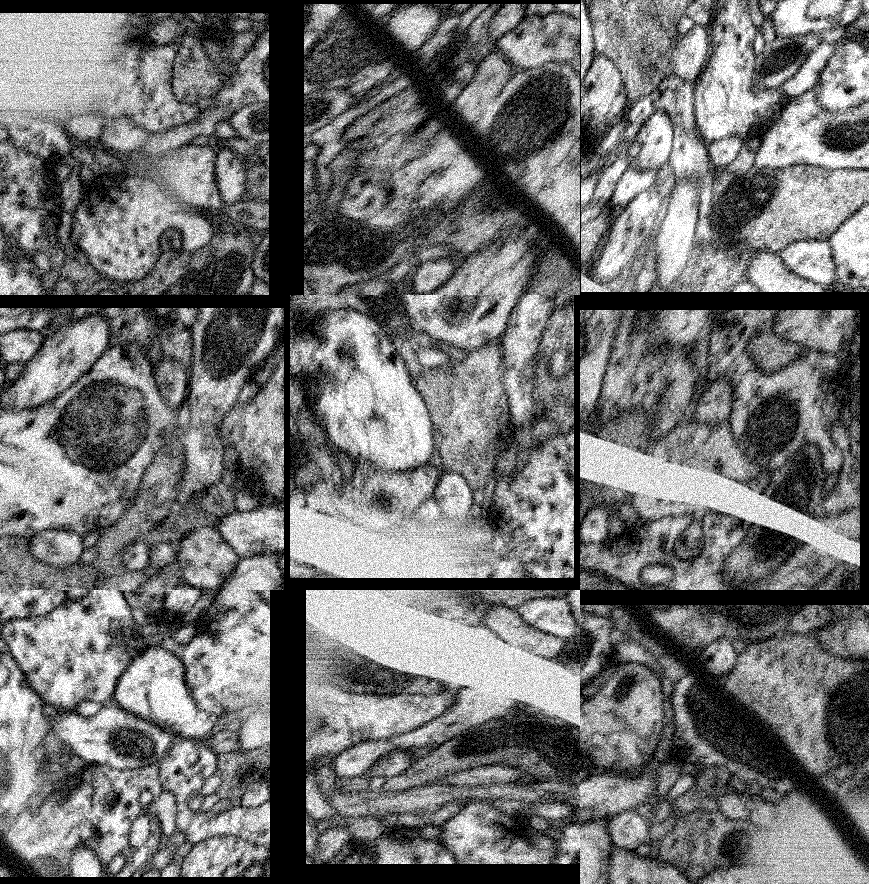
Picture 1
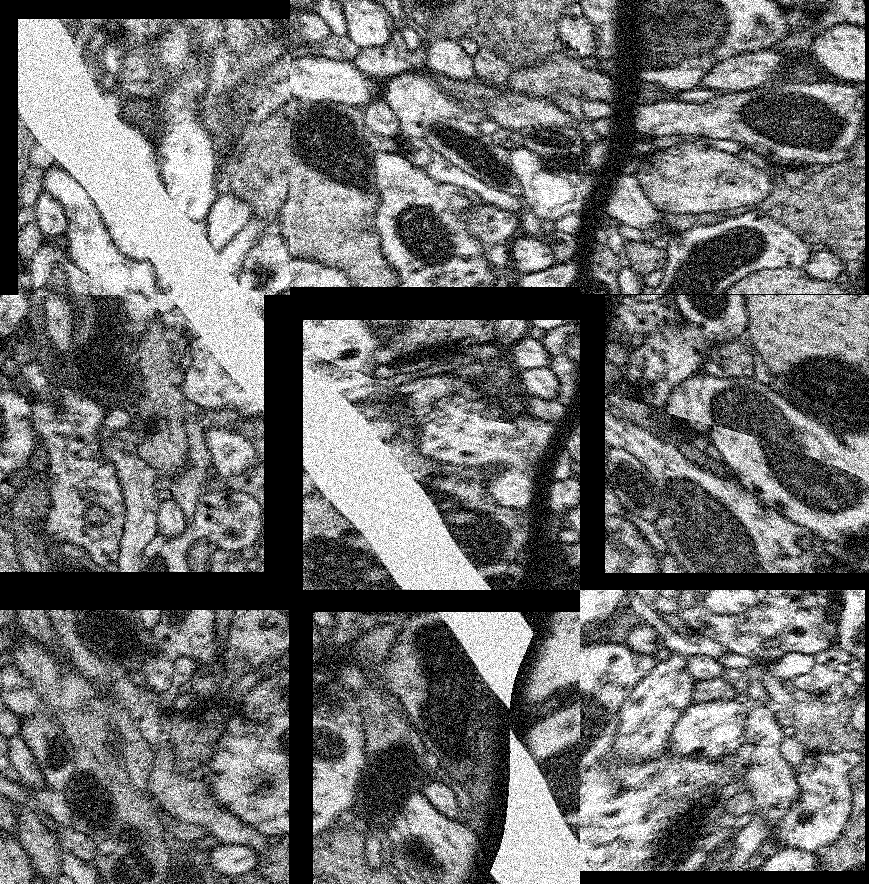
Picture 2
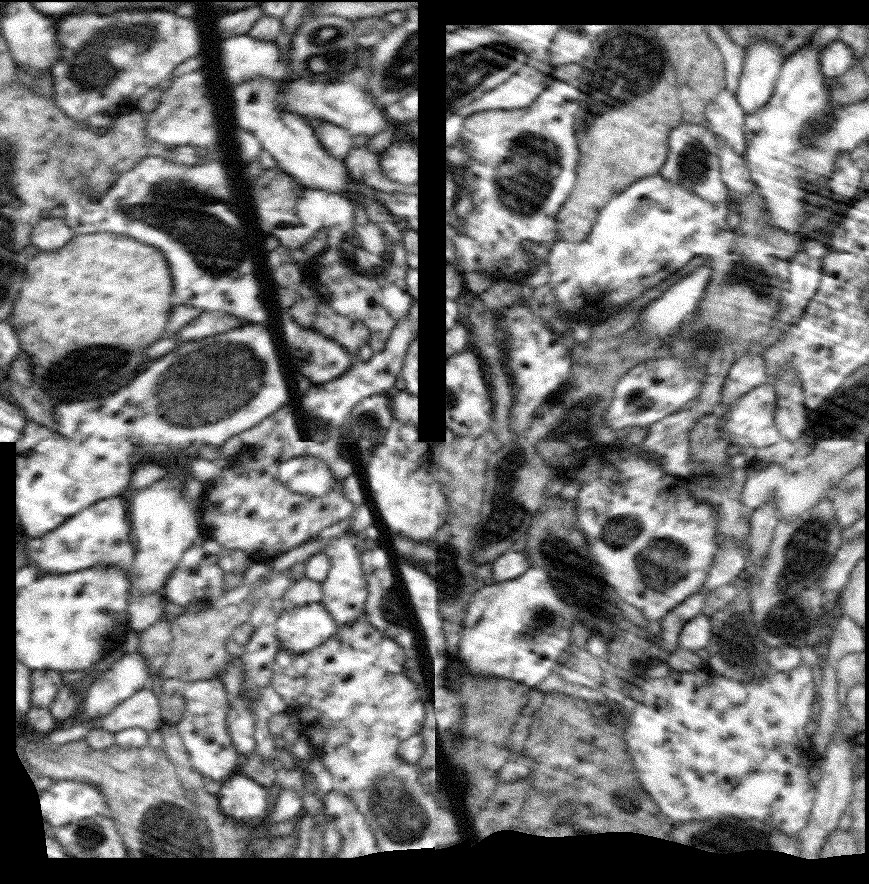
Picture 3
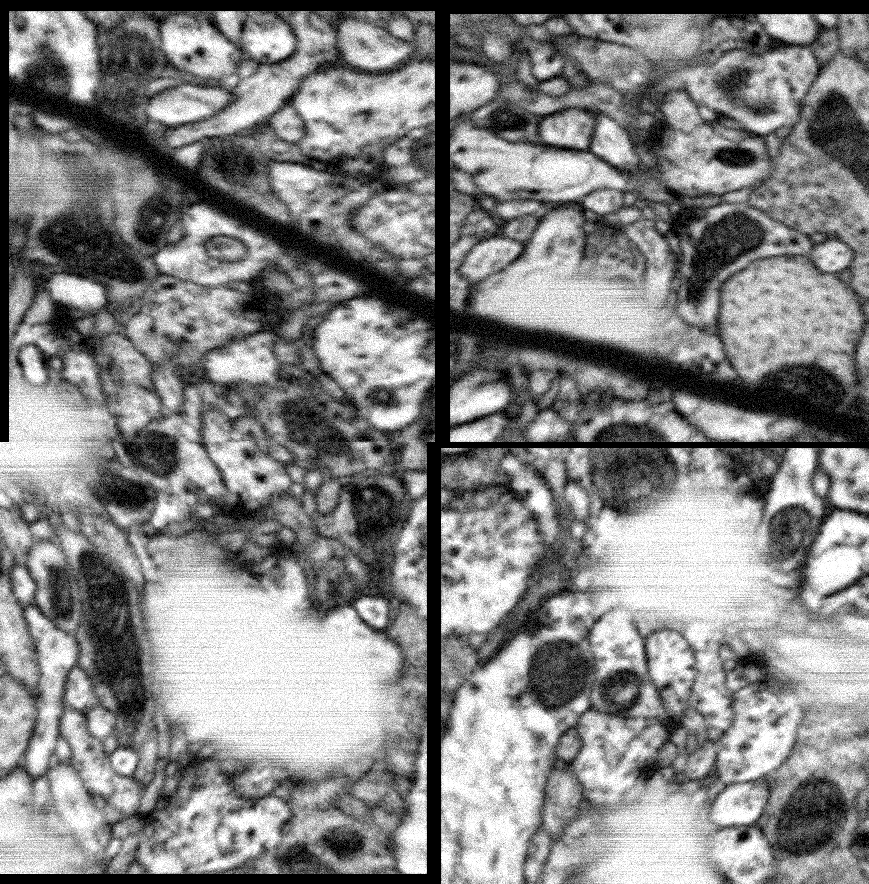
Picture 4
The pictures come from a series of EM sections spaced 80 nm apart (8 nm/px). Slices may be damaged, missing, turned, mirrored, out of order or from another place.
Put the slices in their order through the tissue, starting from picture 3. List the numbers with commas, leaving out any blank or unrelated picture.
3, 2, 1, 4

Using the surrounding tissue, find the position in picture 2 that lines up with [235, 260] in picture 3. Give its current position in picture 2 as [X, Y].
[699, 306]

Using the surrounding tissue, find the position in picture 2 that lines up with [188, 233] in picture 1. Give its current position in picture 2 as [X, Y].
[518, 483]

